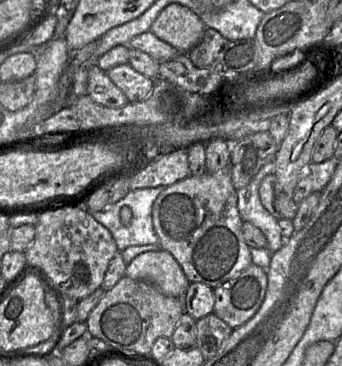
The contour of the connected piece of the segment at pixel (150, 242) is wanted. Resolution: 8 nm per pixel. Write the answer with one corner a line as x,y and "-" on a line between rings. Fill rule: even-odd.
158,186
155,188
130,190
124,198
120,199
115,204
105,206
103,210
91,213
97,222
110,231
126,265
141,253
163,250
153,226
152,207
156,198
165,188
165,186
-
125,206
132,210
132,219
128,225
123,225
119,218
121,208

